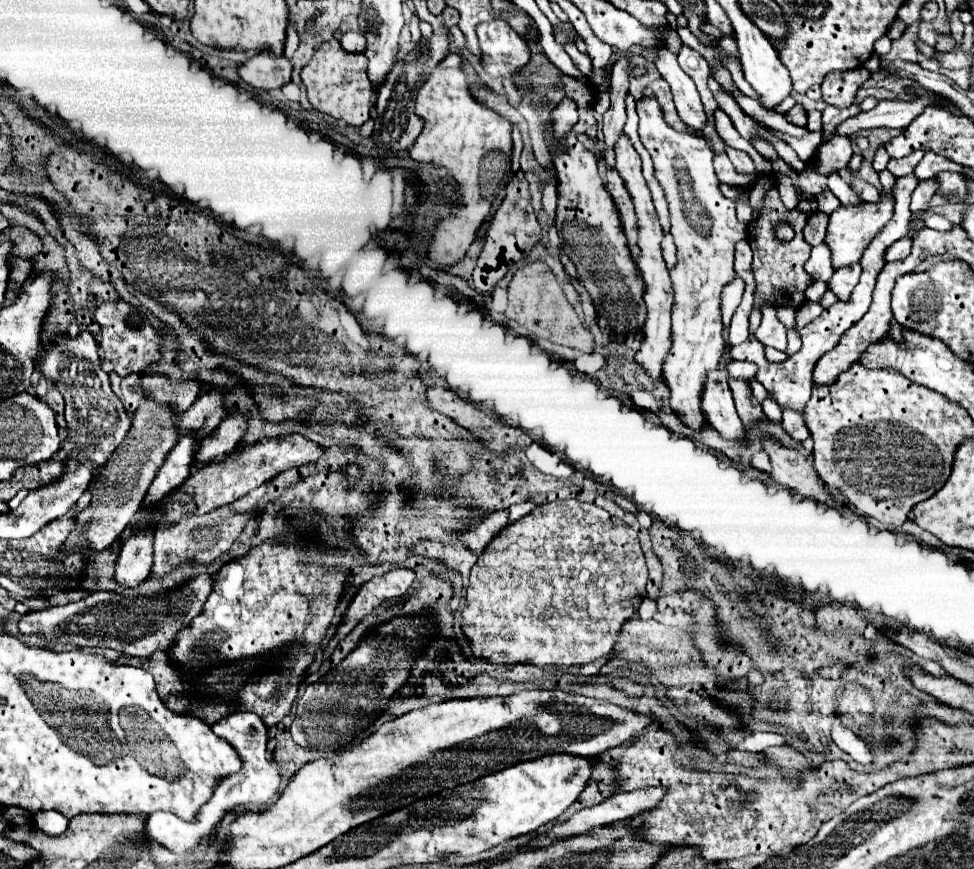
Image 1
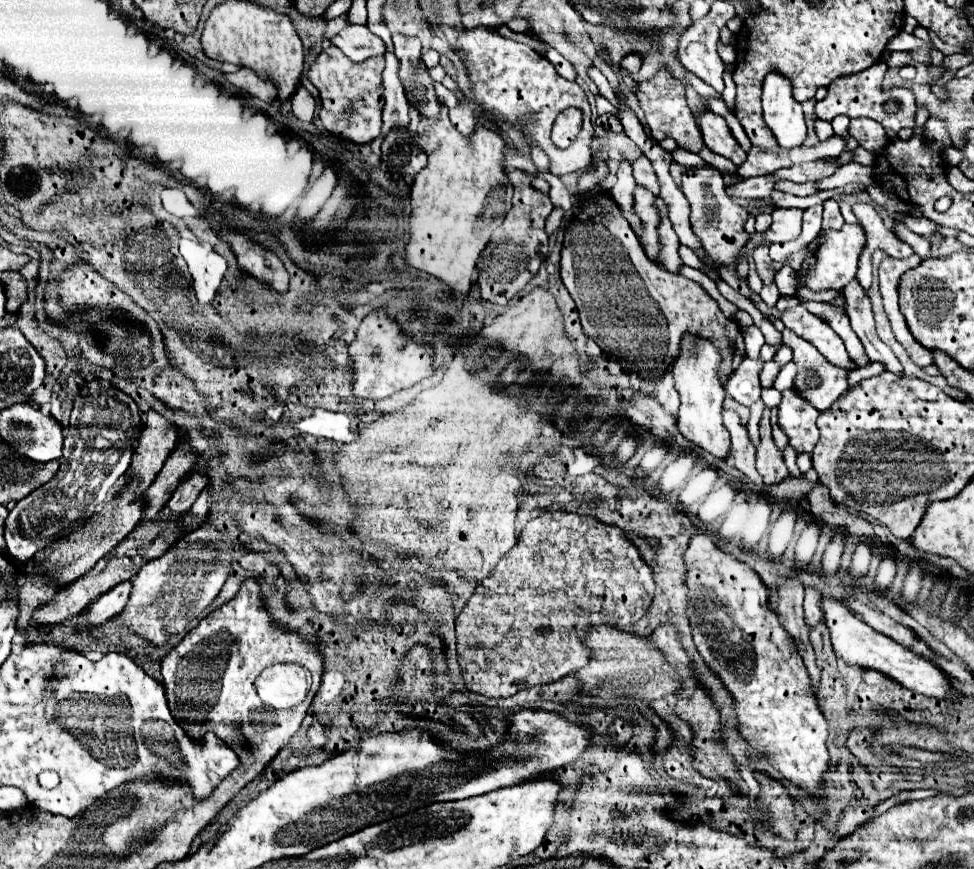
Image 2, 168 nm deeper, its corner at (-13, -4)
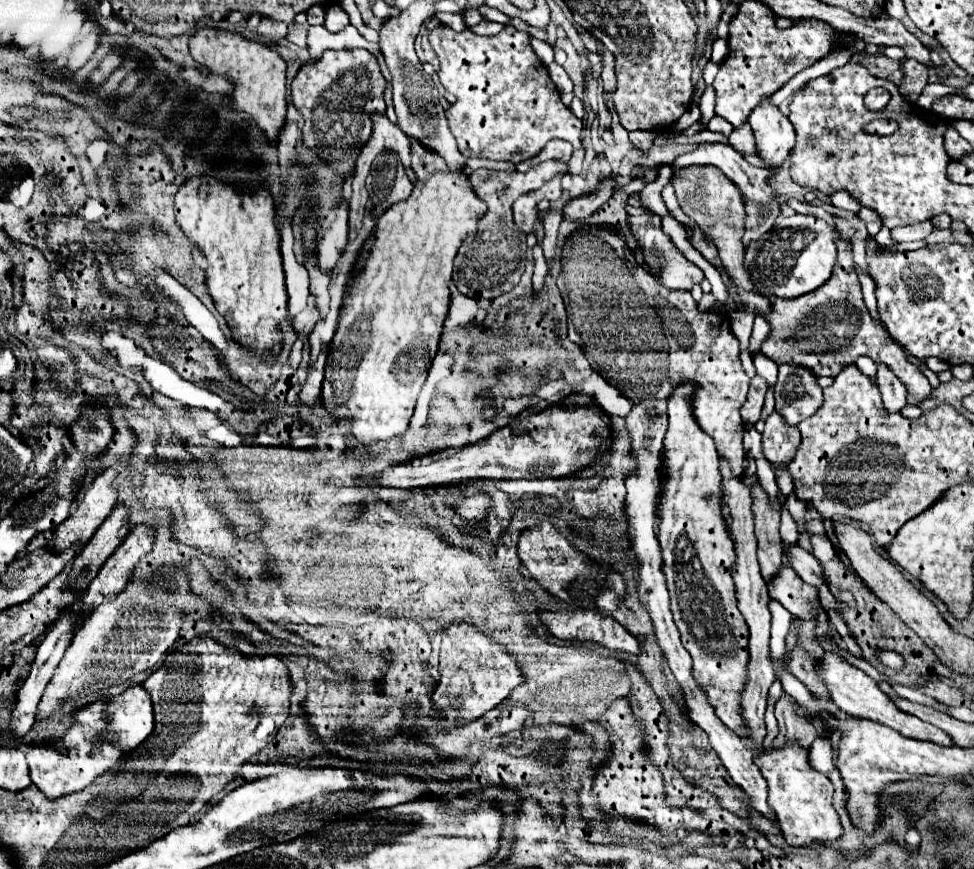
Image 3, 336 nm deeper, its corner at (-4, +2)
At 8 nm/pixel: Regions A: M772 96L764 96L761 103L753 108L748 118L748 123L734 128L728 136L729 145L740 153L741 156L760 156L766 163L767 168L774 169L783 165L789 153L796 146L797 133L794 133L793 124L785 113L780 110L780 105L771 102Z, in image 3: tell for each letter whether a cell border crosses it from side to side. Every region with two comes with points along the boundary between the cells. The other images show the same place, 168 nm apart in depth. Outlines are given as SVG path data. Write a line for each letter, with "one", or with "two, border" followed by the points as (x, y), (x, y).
A: two, border (749, 123), (753, 139), (758, 154)

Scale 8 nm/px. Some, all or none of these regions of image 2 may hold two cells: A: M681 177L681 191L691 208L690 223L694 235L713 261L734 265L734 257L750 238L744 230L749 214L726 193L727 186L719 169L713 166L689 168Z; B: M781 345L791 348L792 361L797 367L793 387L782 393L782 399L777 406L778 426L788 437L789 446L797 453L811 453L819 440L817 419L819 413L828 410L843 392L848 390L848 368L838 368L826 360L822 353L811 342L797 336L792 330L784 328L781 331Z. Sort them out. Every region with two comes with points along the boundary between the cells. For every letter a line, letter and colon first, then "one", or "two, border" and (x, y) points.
A: one
B: two, border (792, 387), (805, 399), (818, 413)

